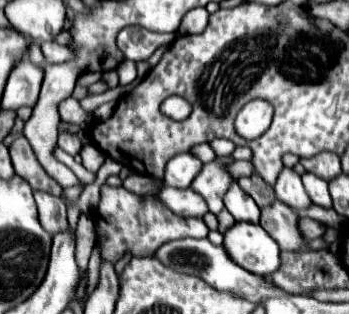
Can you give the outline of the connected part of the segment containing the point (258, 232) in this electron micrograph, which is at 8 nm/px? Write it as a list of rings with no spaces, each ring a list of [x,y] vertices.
[[[234,223],[224,233],[222,245],[230,259],[254,275],[266,277],[280,267],[280,249],[260,225]]]

